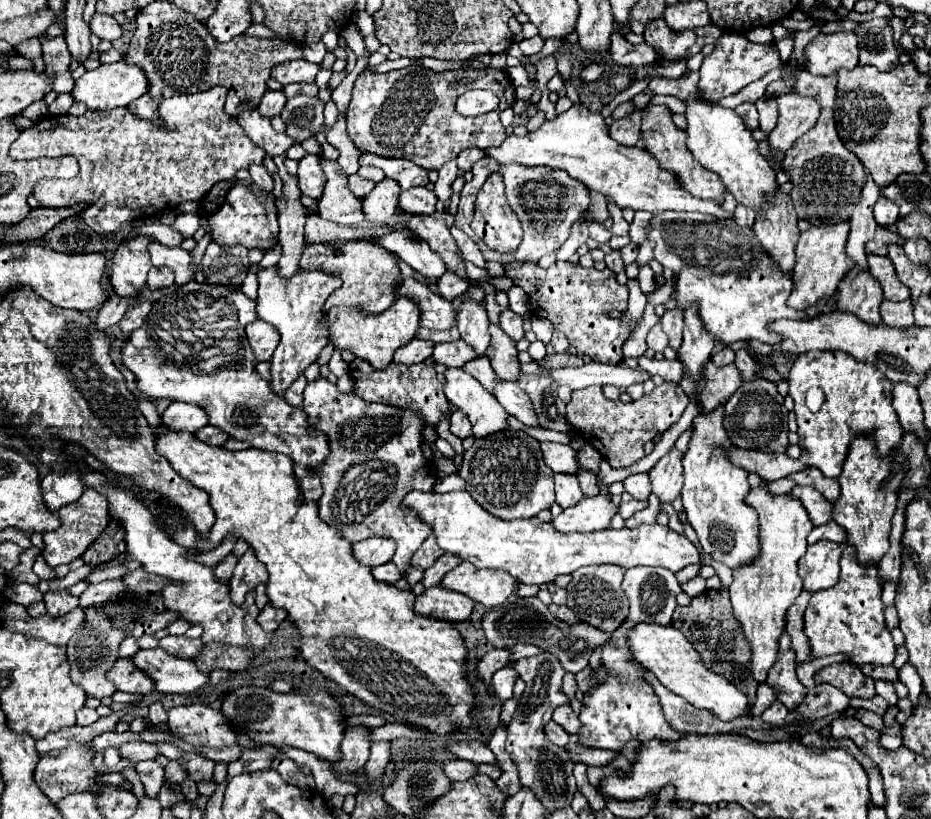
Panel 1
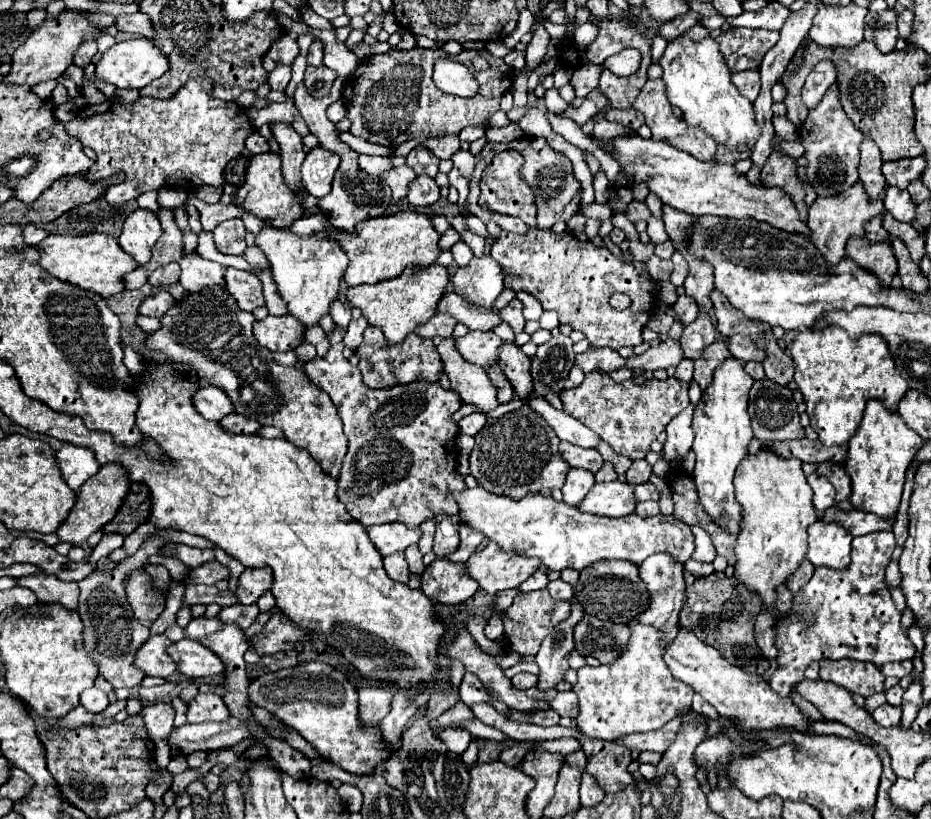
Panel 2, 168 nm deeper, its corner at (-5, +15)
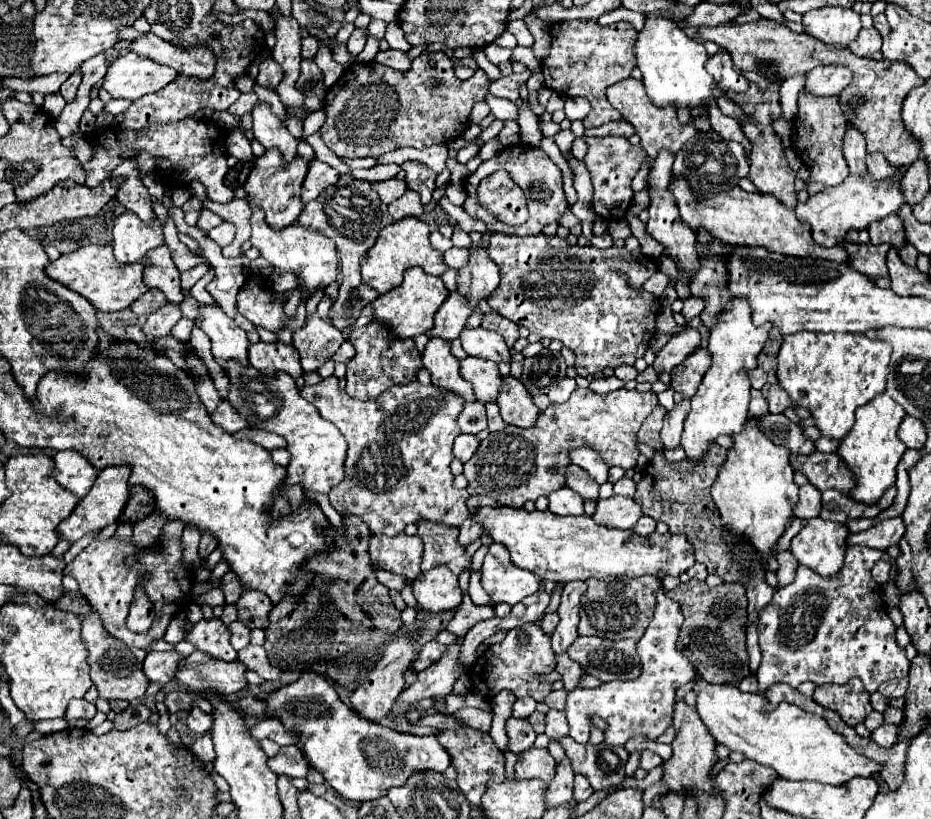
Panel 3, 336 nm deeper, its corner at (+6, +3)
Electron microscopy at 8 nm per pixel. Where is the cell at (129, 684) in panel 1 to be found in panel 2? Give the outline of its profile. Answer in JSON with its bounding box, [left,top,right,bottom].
[134,635,176,677]

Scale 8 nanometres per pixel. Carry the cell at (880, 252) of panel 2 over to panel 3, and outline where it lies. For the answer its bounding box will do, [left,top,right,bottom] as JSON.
[839,243,891,277]

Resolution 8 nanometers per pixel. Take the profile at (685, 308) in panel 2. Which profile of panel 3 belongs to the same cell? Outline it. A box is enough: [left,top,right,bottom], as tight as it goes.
[683,297,705,321]

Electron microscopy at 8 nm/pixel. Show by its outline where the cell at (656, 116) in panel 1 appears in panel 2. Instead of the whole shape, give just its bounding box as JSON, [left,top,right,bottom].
[634,79,716,163]

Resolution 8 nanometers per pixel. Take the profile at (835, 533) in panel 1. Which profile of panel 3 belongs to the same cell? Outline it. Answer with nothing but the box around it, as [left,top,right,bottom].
[847,517,905,551]

